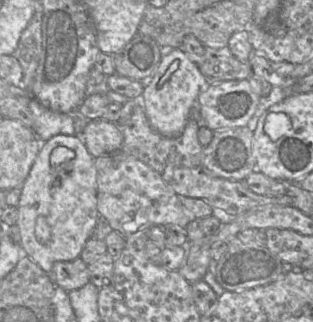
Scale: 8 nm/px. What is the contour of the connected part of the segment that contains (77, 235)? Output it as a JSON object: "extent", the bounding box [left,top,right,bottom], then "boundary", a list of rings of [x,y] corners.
{"extent":[18,135,97,274],"boundary":[[[56,135],[40,142],[40,150],[25,180],[18,205],[18,245],[50,274],[57,261],[78,257],[96,227],[97,181],[94,157],[82,140],[73,135]]]}

